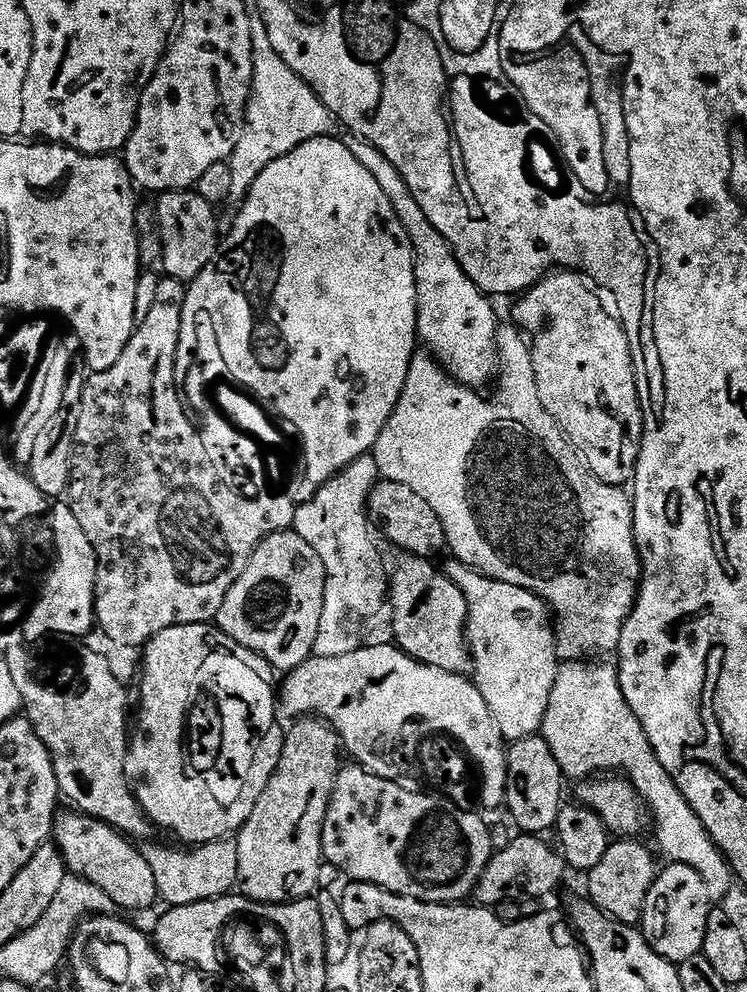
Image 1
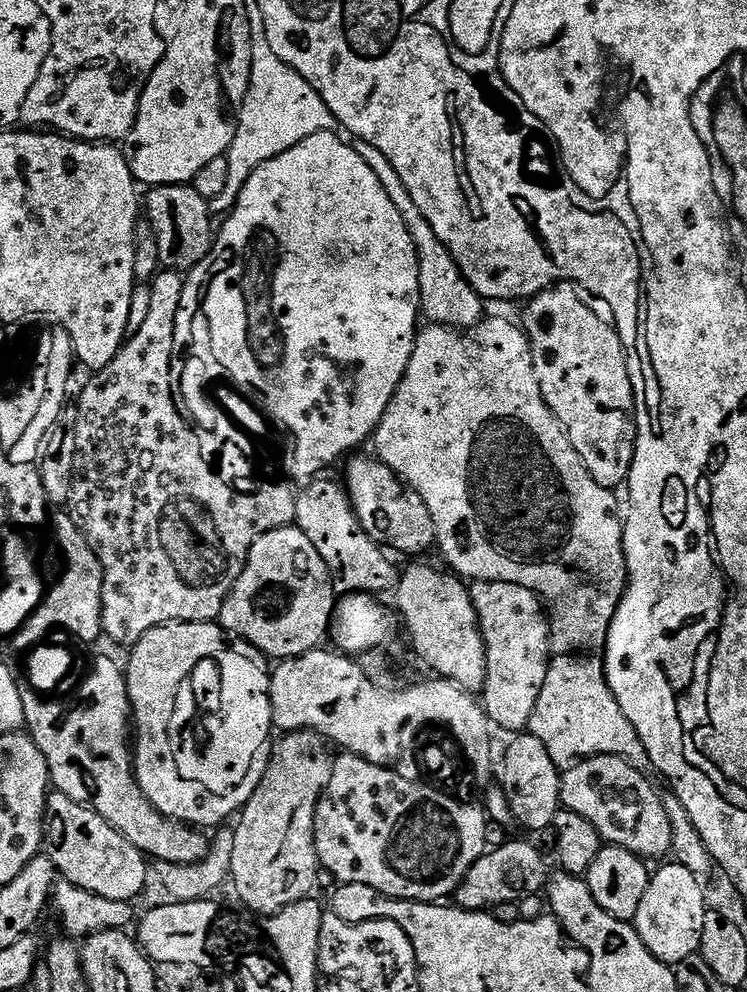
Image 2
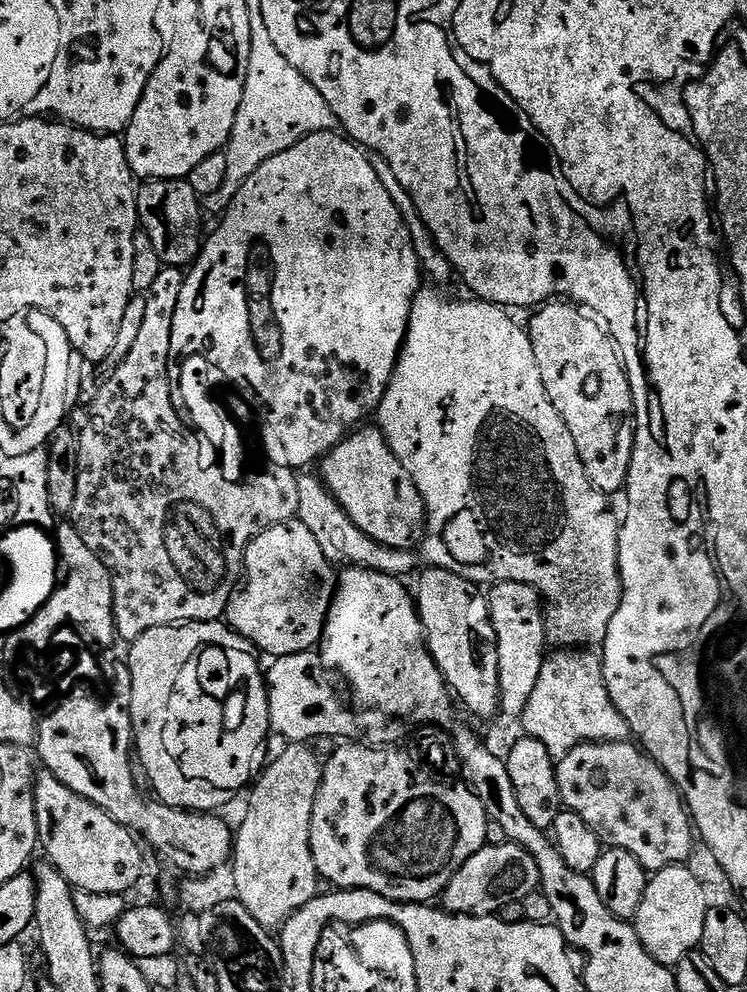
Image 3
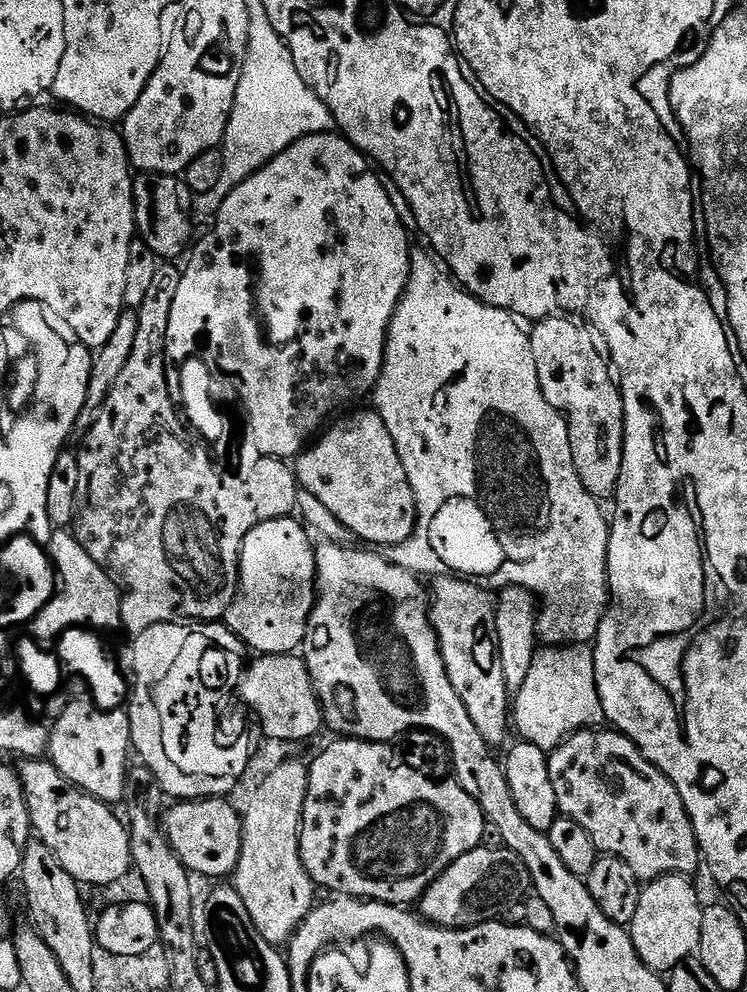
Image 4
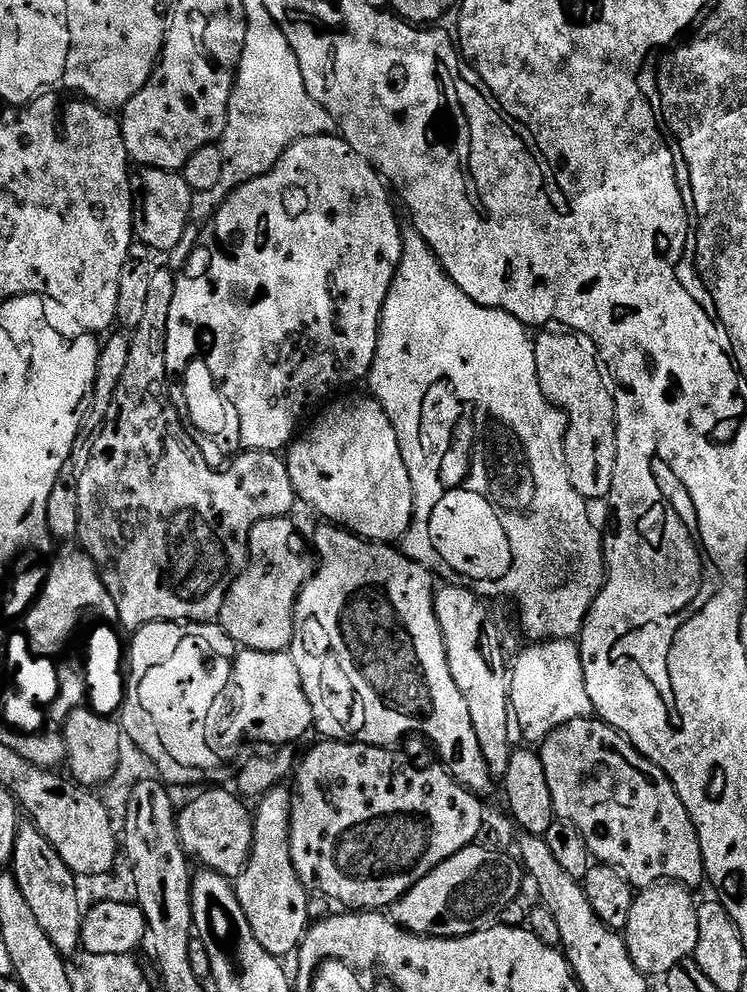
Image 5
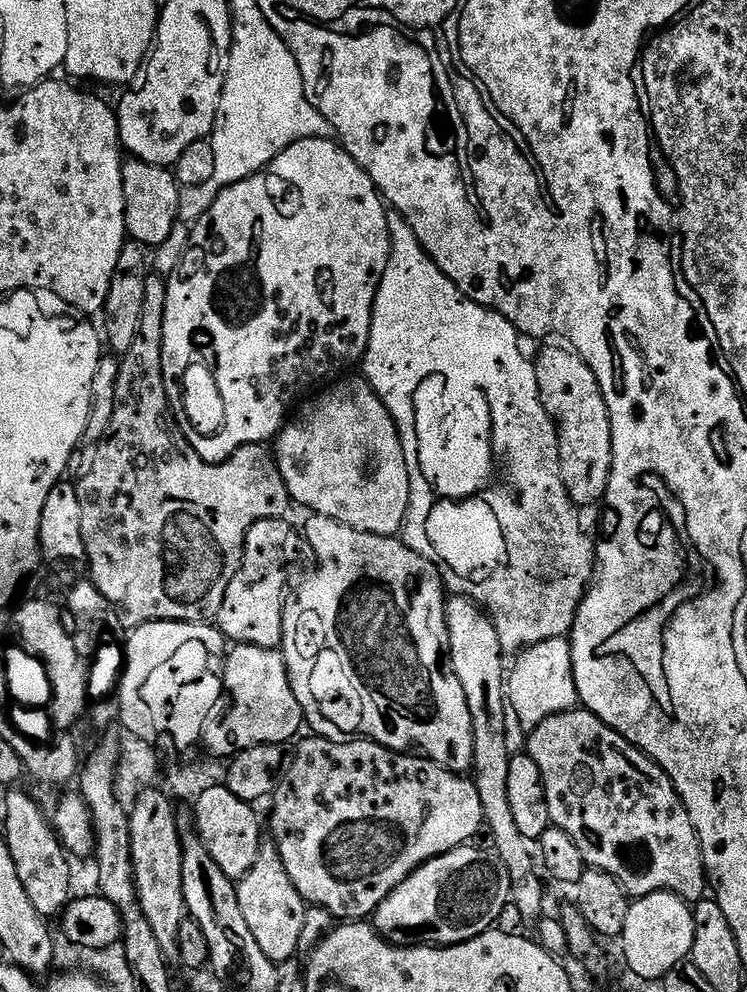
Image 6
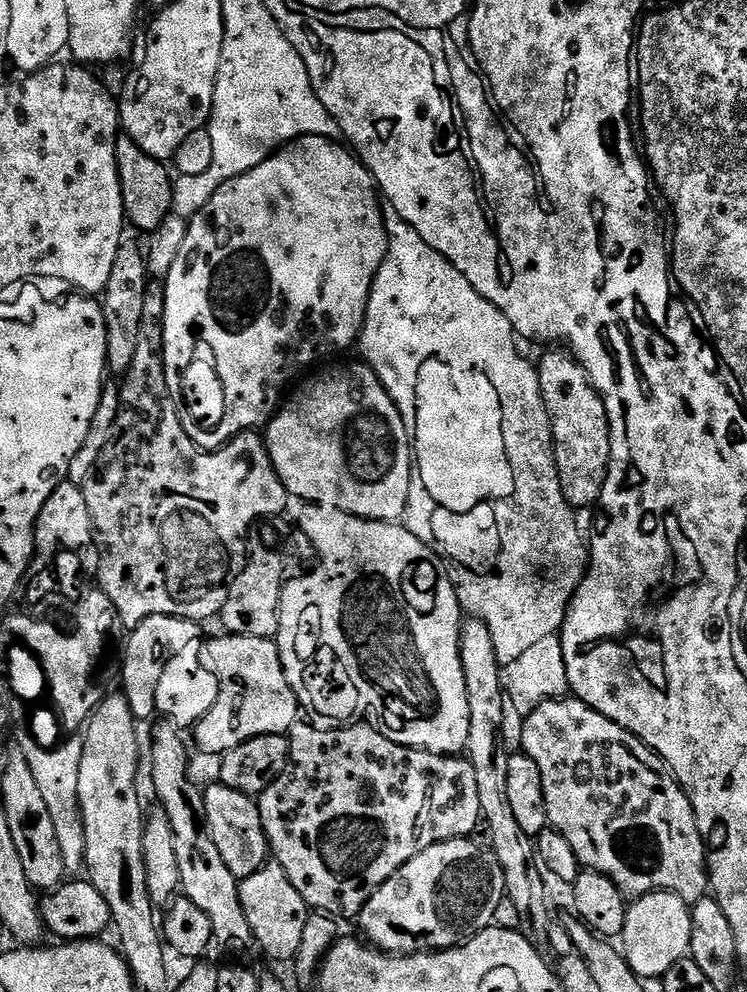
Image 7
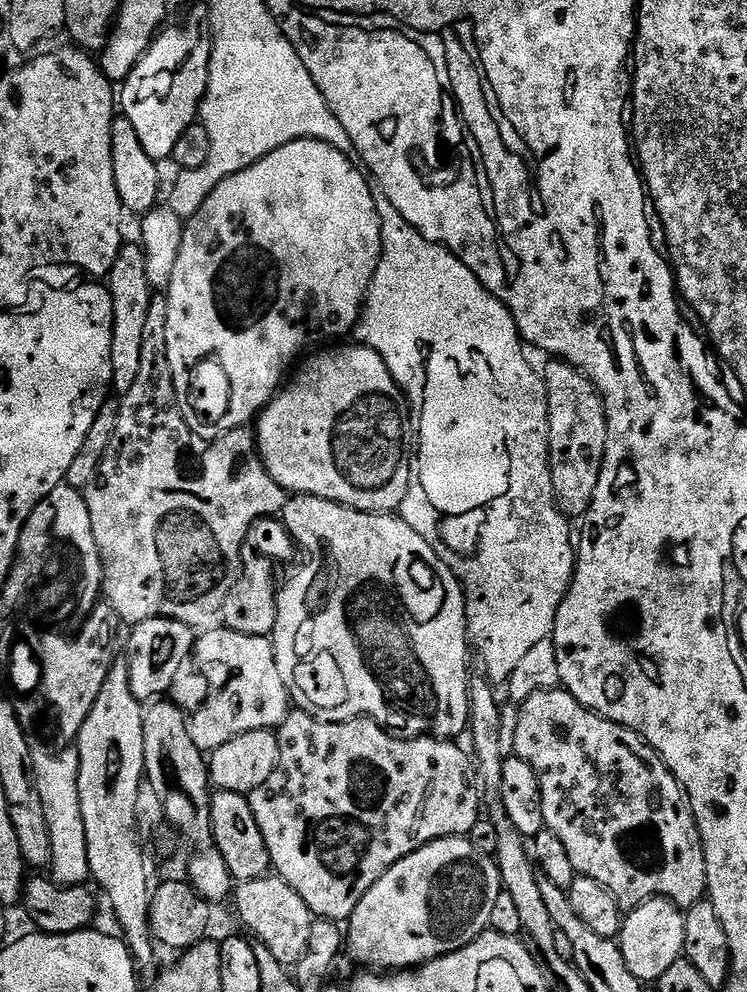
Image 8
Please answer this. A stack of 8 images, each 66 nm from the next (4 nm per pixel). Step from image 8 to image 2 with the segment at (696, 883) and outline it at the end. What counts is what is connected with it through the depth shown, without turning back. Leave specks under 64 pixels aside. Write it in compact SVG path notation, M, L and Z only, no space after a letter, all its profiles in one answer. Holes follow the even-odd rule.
M590 756L573 764L560 777L560 802L567 811L582 814L594 830L598 830L601 841L613 848L625 848L645 862L653 862L672 848L672 816L664 805L656 788L644 777L645 773L620 756Z

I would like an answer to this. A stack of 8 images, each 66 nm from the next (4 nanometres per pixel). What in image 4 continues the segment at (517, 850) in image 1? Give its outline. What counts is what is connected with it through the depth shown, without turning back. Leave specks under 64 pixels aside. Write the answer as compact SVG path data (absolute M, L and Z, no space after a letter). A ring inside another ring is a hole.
M478 847L462 854L462 858L454 861L426 889L418 901L418 912L427 923L437 928L473 928L495 921L502 908L521 899L520 891L528 883L528 871L518 854L506 847Z

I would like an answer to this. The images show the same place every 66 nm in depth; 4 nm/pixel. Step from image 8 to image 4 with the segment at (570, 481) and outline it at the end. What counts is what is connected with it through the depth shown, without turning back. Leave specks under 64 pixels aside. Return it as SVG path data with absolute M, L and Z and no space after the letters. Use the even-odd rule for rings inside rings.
M553 314L533 328L536 329L531 329L530 339L534 350L534 366L538 366L538 382L542 386L542 394L546 394L546 402L563 412L568 421L570 450L574 454L578 478L582 478L582 486L586 486L590 495L611 497L618 486L624 453L624 400L620 396L620 385L614 379L613 369L587 323L577 322L564 314Z

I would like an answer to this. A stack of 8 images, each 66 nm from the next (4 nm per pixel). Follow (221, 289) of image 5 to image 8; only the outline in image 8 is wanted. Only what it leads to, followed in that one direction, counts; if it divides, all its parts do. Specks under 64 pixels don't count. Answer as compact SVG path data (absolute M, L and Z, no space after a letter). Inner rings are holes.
M295 140L283 144L281 148L266 154L246 170L218 182L210 198L202 202L198 214L187 217L181 249L174 264L173 276L166 289L168 297L166 350L174 378L176 405L186 426L190 426L195 436L207 441L216 440L219 436L225 436L230 430L251 425L259 417L261 410L280 391L286 380L284 372L293 371L297 363L296 355L307 344L320 344L323 340L339 341L336 339L346 335L347 332L349 335L360 320L360 313L364 311L364 298L368 294L368 287L374 278L374 270L382 254L382 230L376 206L378 198L375 193L372 194L368 186L369 177L359 167L356 169L348 158L350 158L348 152L339 152L324 140Z

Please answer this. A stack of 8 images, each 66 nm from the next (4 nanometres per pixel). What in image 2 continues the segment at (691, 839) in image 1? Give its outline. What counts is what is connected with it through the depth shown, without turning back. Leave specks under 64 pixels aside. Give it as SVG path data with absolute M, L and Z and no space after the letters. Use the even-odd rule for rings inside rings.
M592 654L558 656L549 663L546 682L534 706L534 714L530 718L527 731L534 738L538 738L542 746L546 746L546 754L550 754L554 766L561 770L567 770L573 764L579 764L582 758L590 756L620 756L635 768L644 770L649 767L648 755L634 726L630 726L626 714L622 714L622 706L618 706L610 690L603 659Z

